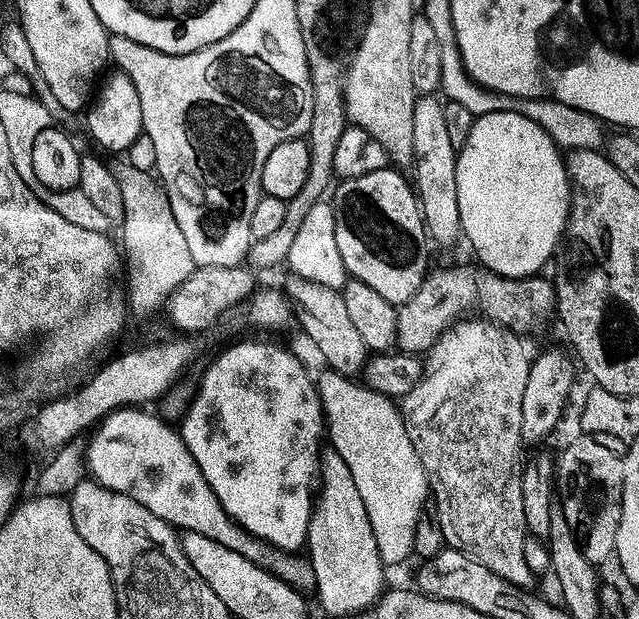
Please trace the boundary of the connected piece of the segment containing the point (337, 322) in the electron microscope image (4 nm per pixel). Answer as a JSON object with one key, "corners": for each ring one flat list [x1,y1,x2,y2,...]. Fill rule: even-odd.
{"corners":[[292,275,286,277,283,292,293,310,296,324,301,324,302,331,309,336,310,343,321,352,328,368,347,378,356,378,364,370,367,350,359,330,354,327,348,315,347,306,343,304,341,290,323,287,323,283,311,283,311,279]]}

